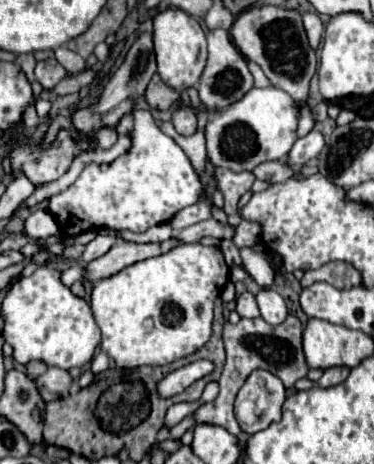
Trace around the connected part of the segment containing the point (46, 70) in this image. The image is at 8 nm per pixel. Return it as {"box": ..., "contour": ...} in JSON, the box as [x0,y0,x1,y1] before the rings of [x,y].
{"box":[35,57,67,91],"contour":[[[49,57],[45,61],[39,61],[35,67],[35,79],[43,85],[43,89],[51,91],[53,87],[57,87],[57,83],[61,79],[67,77],[67,71],[59,65],[59,61],[55,57]]]}

